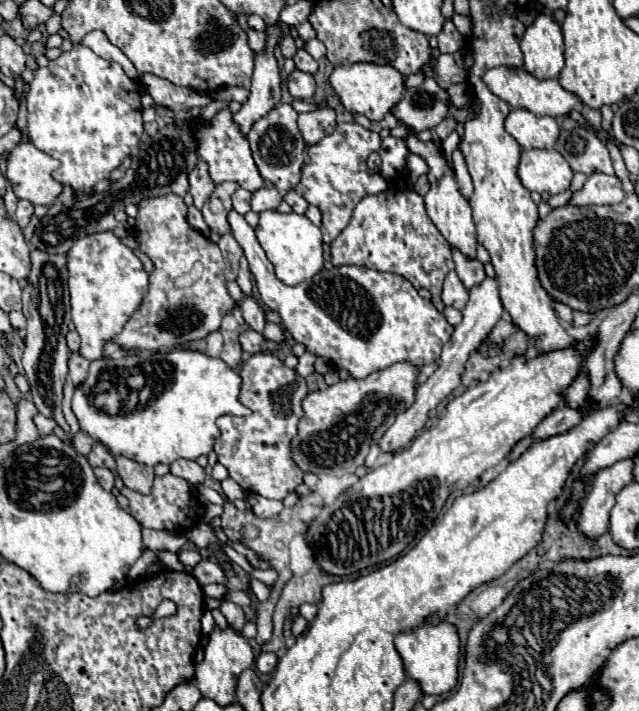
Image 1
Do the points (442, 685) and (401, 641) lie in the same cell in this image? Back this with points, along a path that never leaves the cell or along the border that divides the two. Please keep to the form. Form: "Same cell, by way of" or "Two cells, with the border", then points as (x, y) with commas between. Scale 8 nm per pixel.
Same cell, by way of (425, 671), (413, 657)

